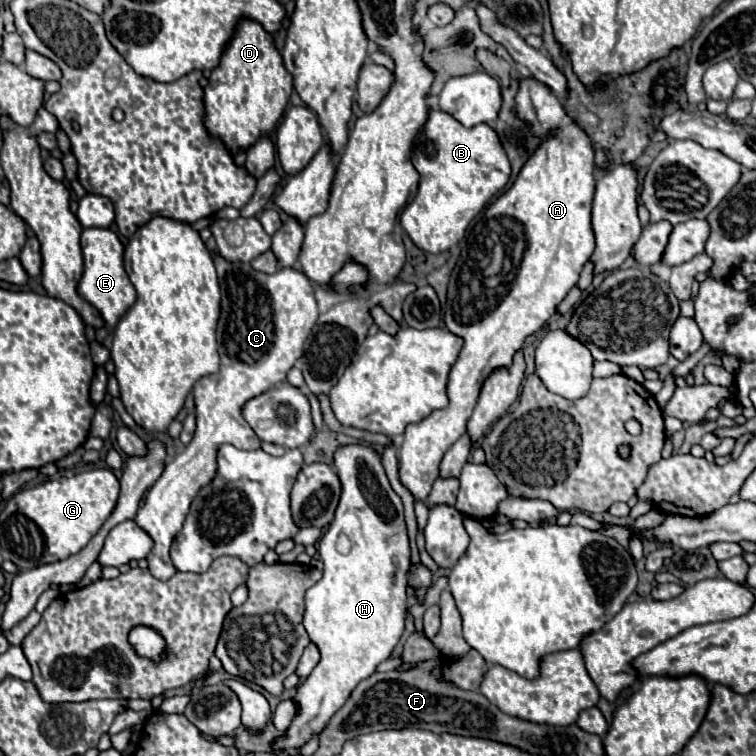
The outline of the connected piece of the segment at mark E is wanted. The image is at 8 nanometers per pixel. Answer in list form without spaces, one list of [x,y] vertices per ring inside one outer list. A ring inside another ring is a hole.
[[[85,228],[81,234],[81,248],[83,248],[85,264],[83,264],[83,276],[79,280],[77,292],[101,312],[105,320],[105,328],[97,330],[97,338],[103,340],[107,334],[111,334],[111,330],[125,314],[125,310],[135,302],[137,294],[123,268],[123,244],[115,232],[107,228]]]

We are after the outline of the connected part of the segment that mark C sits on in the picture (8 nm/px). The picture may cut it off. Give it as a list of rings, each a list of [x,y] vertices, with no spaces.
[[[221,256],[215,258],[215,266],[223,296],[217,326],[221,370],[217,374],[203,376],[195,384],[193,398],[197,430],[193,440],[165,466],[165,472],[151,486],[145,504],[133,518],[135,524],[155,542],[147,562],[149,572],[161,582],[169,580],[177,572],[171,562],[169,548],[181,532],[195,496],[215,478],[219,448],[223,444],[233,444],[241,450],[261,448],[261,440],[257,440],[257,434],[243,418],[243,406],[251,398],[257,398],[287,380],[287,372],[301,358],[303,342],[319,316],[307,276],[293,268],[283,268],[273,276],[265,276],[261,272],[253,272],[251,264],[229,264],[227,260],[221,260]]]

